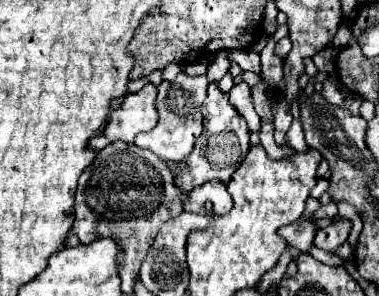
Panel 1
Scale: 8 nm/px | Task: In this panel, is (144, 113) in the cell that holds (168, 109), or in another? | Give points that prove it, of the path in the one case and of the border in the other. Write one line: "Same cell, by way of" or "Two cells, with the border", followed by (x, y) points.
Two cells, with the border (134, 144), (135, 137), (138, 134), (151, 131), (158, 123), (158, 111), (156, 108), (158, 87)

